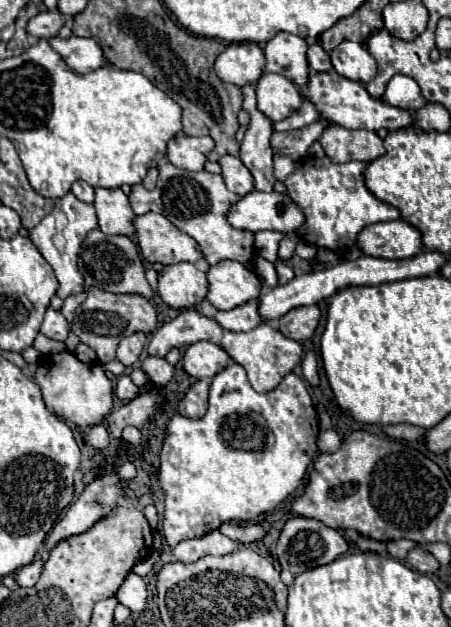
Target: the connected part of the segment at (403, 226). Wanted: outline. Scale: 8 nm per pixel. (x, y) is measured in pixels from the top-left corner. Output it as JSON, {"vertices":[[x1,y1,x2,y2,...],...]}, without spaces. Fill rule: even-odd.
{"vertices":[[406,220,366,226,358,234,358,248,376,258,412,258,424,250,422,234]]}

